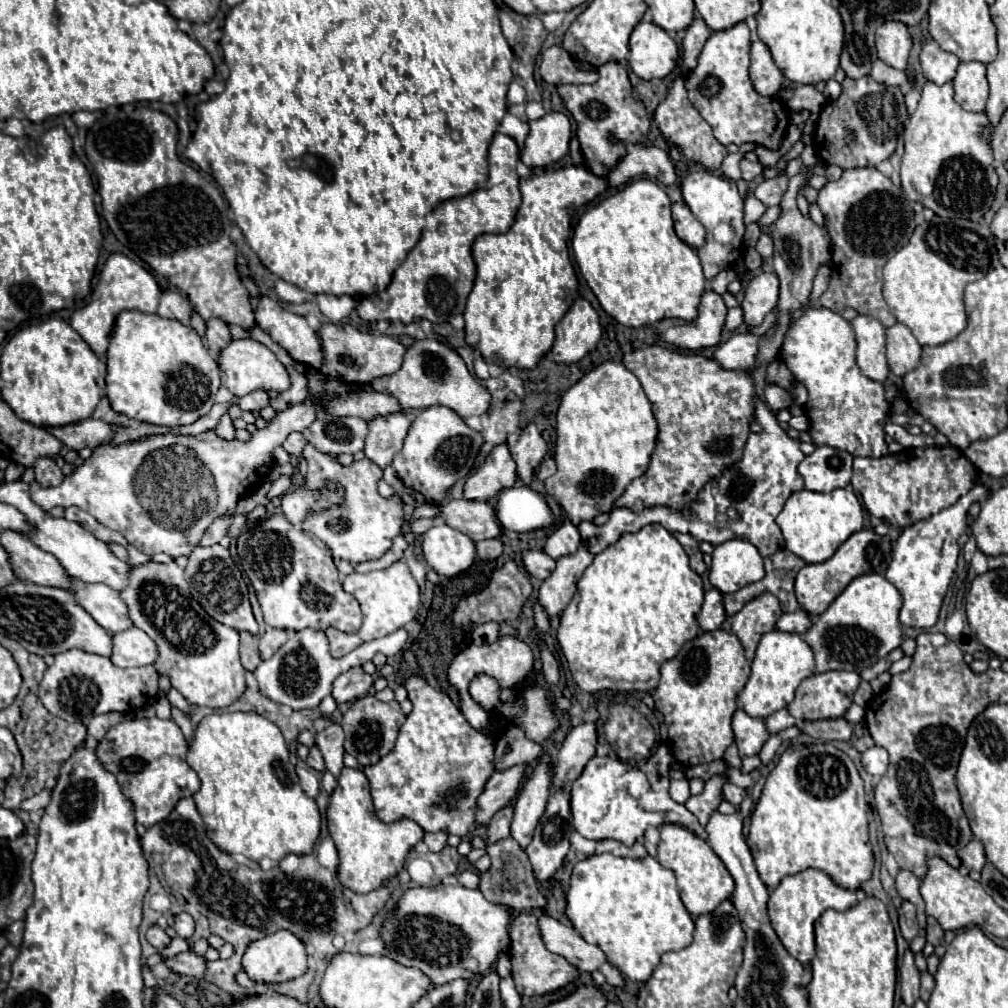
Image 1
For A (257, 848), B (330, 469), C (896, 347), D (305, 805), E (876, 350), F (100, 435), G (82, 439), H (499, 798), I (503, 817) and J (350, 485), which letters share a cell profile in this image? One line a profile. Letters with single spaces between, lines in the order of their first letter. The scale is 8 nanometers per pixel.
A D
B J
C
E
F G
H
I

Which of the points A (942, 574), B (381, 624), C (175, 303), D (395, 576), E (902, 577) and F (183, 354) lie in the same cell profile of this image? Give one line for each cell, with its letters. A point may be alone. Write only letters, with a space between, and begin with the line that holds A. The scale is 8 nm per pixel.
A E
B D
C
F

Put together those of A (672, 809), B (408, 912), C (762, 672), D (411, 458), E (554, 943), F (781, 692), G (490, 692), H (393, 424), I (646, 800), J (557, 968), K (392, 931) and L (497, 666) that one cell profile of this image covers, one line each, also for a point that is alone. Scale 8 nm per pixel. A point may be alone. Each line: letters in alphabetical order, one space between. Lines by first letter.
A I
B K
C F
D
E
G
H
J
L

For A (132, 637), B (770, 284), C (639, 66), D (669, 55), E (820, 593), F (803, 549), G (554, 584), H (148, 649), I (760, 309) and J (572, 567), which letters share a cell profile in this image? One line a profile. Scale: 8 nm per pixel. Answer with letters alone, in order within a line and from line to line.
A H
B I
C D
E
F
G J

